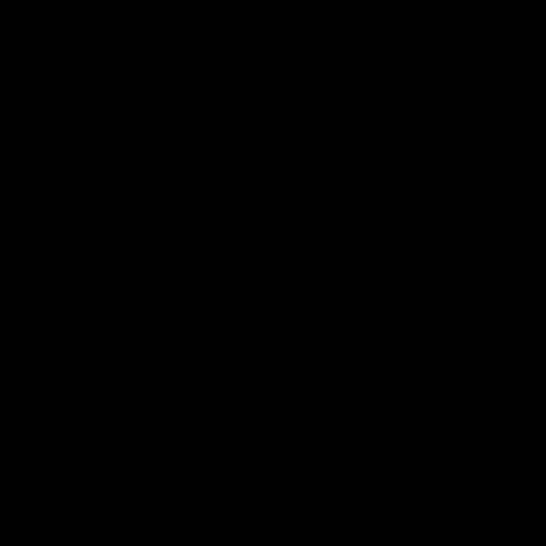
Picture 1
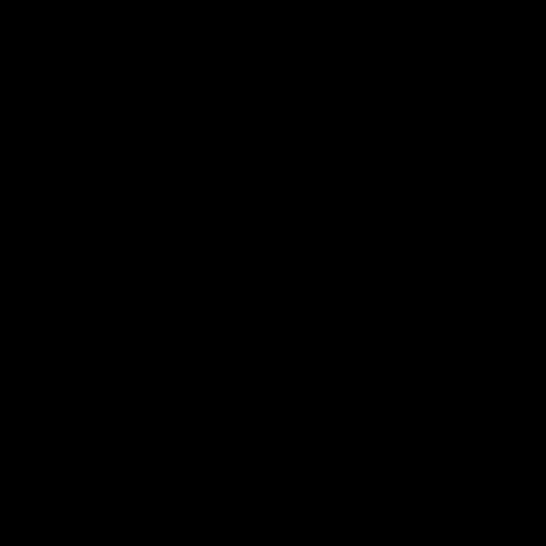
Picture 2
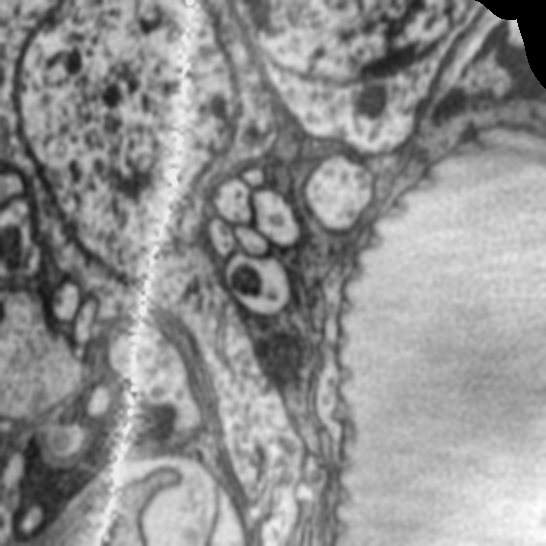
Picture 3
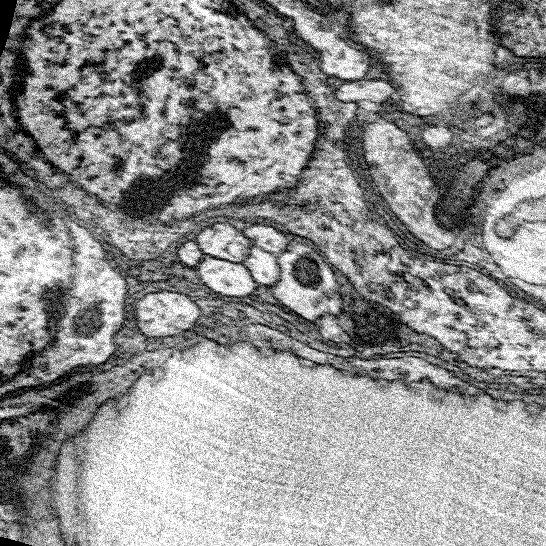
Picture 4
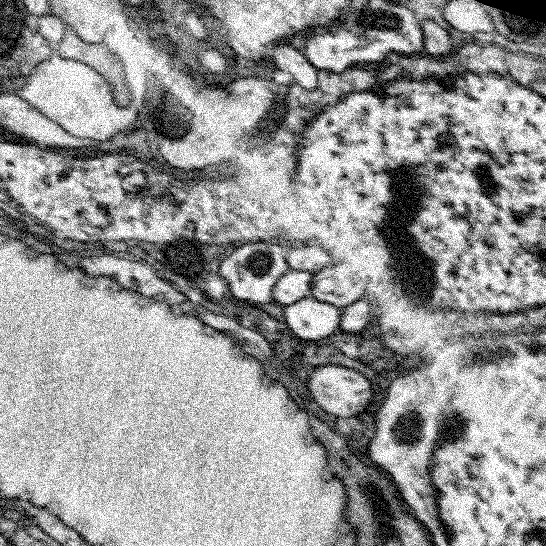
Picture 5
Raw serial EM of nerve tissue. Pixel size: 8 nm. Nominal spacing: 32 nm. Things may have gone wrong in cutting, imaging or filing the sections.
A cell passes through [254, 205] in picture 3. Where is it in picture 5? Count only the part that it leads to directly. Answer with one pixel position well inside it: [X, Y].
[311, 319]

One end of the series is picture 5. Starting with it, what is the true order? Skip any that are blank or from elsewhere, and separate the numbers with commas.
5, 4, 3

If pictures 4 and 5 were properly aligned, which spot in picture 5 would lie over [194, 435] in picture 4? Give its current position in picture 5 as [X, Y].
[248, 459]

